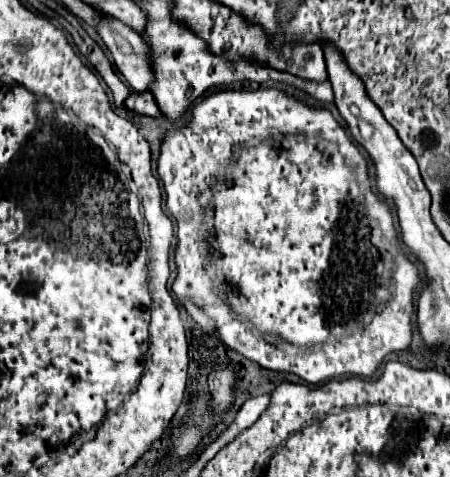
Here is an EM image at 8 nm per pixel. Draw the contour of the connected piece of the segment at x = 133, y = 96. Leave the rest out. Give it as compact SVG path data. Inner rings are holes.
M144 90L144 92L130 92L130 96L124 100L124 106L128 110L134 110L138 114L146 114L146 116L152 116L152 118L162 116L152 92L148 92L148 90Z

